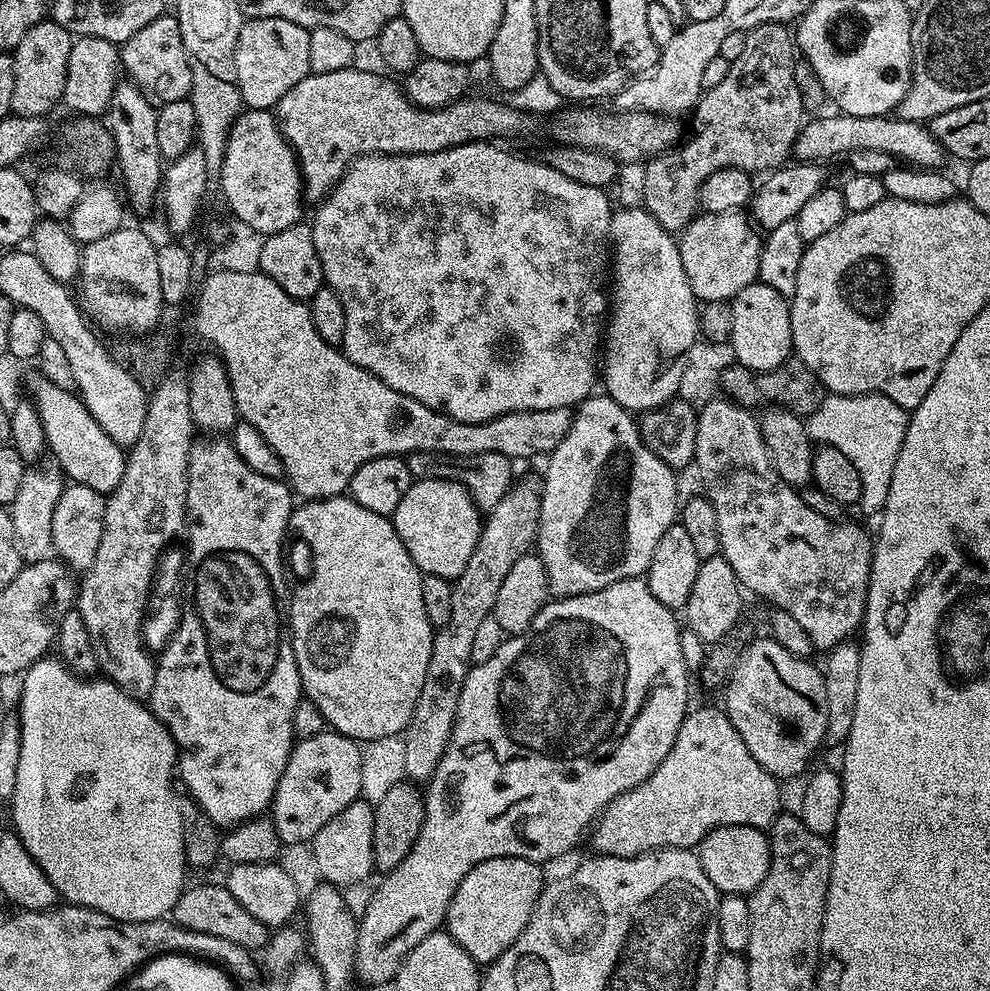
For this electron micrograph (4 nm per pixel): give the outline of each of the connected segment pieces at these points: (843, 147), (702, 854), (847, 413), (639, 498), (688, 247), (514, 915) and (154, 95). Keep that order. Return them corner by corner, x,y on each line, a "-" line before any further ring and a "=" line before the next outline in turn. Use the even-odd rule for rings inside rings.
817,115
817,120
809,119
800,129
796,139
794,156
800,162
825,162
835,156
847,157
854,150
886,150
897,162
914,168
931,168
940,170
945,167
946,153
944,147
934,138
927,123
919,124
900,119
899,115
887,116
836,116
=
718,826
718,830
710,830
706,838
698,846
698,855
700,857
700,868
714,882
716,891
726,896
747,897
758,886
762,886
762,878
772,865
772,847
768,841
769,833
762,828
754,826
=
877,392
861,396
825,395
822,406
806,418
809,440
825,448
842,450
850,458
858,478
862,478
859,511
875,517
883,513
886,498
890,498
890,478
894,478
894,462
906,438
909,413
898,402
=
590,395
580,401
572,417
570,430
566,432
566,438
562,438
562,442
558,442
558,446
547,457
547,460
548,465
544,468
544,480
542,479
540,490
540,521
538,522
534,548
548,571
549,593
556,598
581,596
594,590
602,590
619,580
643,577
650,566
650,558
654,558
654,546
658,546
662,534
666,534
666,530
670,530
670,526
677,523
678,520
677,473
666,462
662,462
662,458
658,458
658,454
654,454
654,450
650,450
650,446
646,446
644,441
640,439
640,425
637,417
618,402
614,402
614,398
610,395
=
743,211
704,212
697,215
679,233
678,243
682,254
682,270
686,270
690,290
697,301
731,301
746,286
757,283
762,236
=
495,856
470,870
458,886
448,907
446,930
474,958
477,965
493,964
526,930
530,914
544,889
546,877
540,873
541,865
534,860
=
165,14
154,18
150,26
142,26
120,48
120,63
127,79
132,80
151,104
178,102
189,99
192,91
192,67
182,42
182,30
175,15

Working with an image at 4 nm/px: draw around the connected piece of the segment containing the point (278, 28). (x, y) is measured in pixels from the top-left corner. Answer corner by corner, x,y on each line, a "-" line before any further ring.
286,18
245,19
238,34
238,46
234,50
234,70
236,71
236,85
245,109
275,109
282,94
294,90
294,86
298,86
298,82
302,82
302,78
306,78
312,72
309,29
298,26
294,22
286,22

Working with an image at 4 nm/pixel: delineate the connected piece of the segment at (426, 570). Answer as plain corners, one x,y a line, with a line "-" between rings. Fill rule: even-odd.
413,479
410,490
406,490
398,510
390,517
394,530
406,546
410,558
420,567
424,576
441,576
455,581
466,570
470,554
480,538
482,513
472,501
464,485
457,480

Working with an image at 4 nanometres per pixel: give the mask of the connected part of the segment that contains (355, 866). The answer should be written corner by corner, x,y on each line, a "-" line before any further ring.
361,798
350,802
346,810
334,814
310,841
318,862
318,874
326,884
345,886
360,884
368,875
373,875
374,862
374,814
375,807

